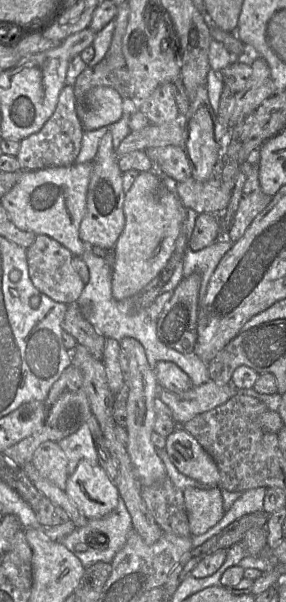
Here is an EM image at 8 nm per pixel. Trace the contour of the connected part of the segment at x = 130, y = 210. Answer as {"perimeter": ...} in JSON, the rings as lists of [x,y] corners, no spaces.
{"perimeter":[[[154,170],[139,172],[131,189],[125,194],[123,211],[124,229],[111,251],[112,295],[116,300],[130,298],[139,293],[167,265],[186,218],[186,208],[176,194],[173,184]]]}

